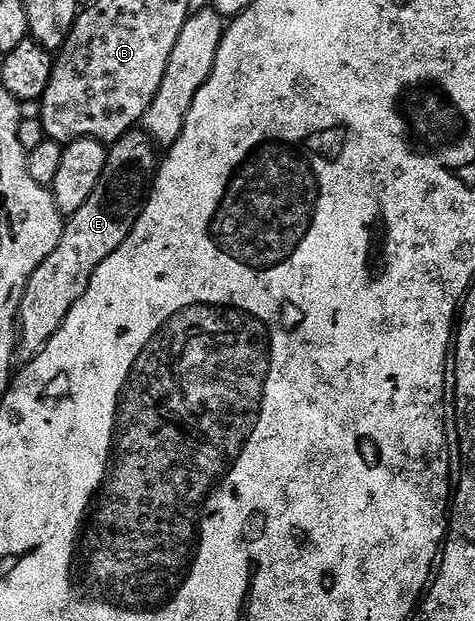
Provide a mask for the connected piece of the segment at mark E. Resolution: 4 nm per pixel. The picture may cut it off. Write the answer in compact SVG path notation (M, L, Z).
M141 129L122 135L107 150L104 173L96 189L92 189L92 197L88 197L88 201L84 201L84 205L65 220L60 245L40 261L40 269L32 273L24 289L16 328L16 355L19 360L29 361L40 354L60 325L64 325L64 317L68 317L72 305L84 297L84 289L88 289L92 273L96 273L96 269L100 269L100 265L104 265L120 245L124 245L128 233L132 233L140 213L146 208L146 198L150 196L150 188L160 166L157 153L150 136Z

